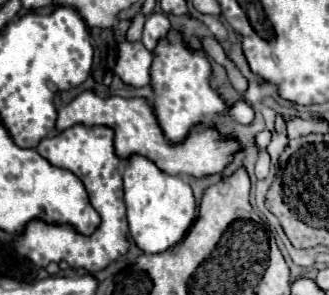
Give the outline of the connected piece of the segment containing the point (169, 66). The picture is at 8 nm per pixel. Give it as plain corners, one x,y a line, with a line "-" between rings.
169,29
169,33
157,43
153,49
153,63
151,63
151,89
155,93
151,107
155,109
155,119
163,129
163,135
171,145
183,143
191,127
201,125
205,119
215,115
221,109
219,95
211,89
211,63
205,53
191,51
183,43
181,31

